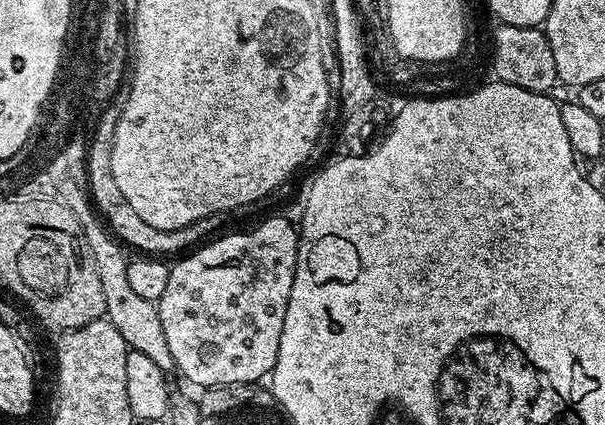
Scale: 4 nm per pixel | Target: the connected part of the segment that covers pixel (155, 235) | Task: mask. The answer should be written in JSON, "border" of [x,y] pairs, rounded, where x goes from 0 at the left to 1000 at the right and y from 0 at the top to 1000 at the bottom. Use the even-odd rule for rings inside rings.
{"border":[[[164,271],[160,294],[164,301],[157,308],[157,329],[150,327],[147,336],[144,433],[149,440],[149,466],[154,471],[162,504],[174,518],[183,551],[203,574],[205,584],[223,595],[235,595],[243,605],[278,605],[276,600],[289,598],[294,602],[298,595],[334,574],[342,560],[336,548],[336,525],[329,520],[291,544],[274,544],[273,539],[260,539],[253,529],[233,520],[233,511],[226,511],[226,501],[210,480],[207,464],[200,464],[200,445],[193,445],[193,426],[187,426],[183,334],[190,311],[190,282],[183,278],[183,271],[177,271],[175,278]]]}

